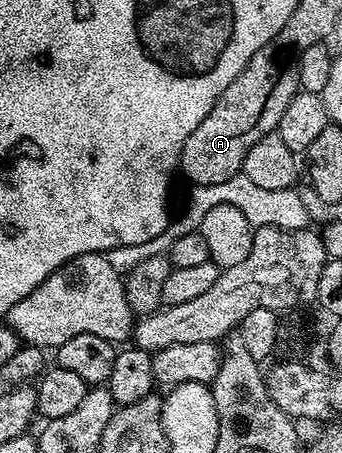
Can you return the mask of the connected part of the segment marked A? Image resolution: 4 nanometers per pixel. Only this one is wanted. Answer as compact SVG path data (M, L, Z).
M268 46L257 50L244 64L243 69L232 79L231 85L219 95L219 100L209 110L197 130L189 134L189 138L183 143L183 151L179 154L178 167L192 181L192 185L216 184L225 182L230 176L240 175L243 167L243 159L247 152L260 138L267 135L269 125L263 121L263 107L271 100L271 91L275 88L275 52L274 47Z

